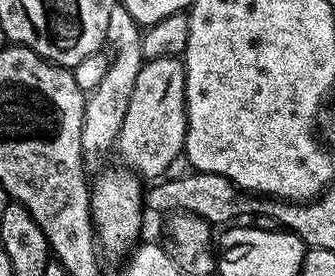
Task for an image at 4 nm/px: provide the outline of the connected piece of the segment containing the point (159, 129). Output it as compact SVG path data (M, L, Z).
M177 56L147 60L140 74L136 74L136 86L132 86L132 98L128 98L128 110L116 141L121 163L139 177L154 182L169 173L166 171L180 160L185 147L186 66Z

